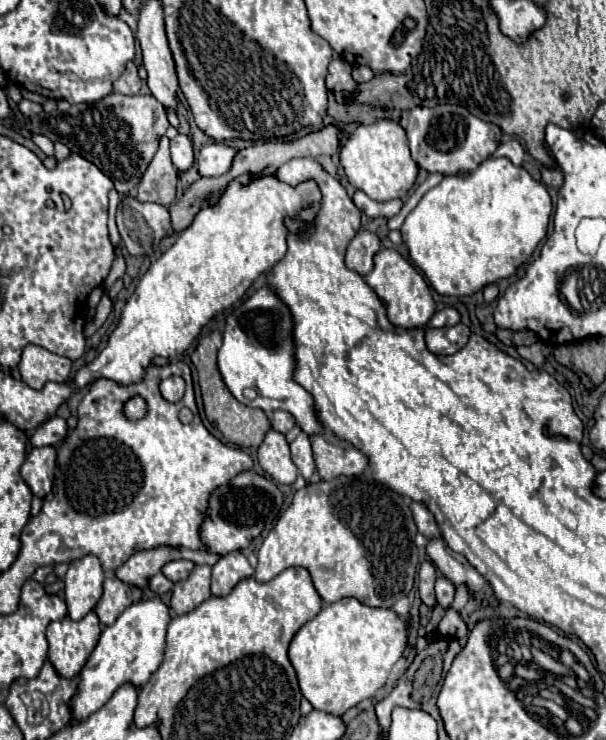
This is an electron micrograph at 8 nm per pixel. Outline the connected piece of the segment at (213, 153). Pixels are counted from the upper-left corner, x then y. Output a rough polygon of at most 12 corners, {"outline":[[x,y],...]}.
{"outline":[[206,144],[196,158],[200,176],[222,176],[236,152]]}

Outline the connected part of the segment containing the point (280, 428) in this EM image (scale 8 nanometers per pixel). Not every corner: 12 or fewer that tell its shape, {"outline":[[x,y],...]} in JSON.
{"outline":[[274,412],[272,428],[286,434],[294,424],[288,412]]}

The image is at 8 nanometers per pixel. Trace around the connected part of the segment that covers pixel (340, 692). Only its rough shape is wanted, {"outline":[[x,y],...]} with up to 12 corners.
{"outline":[[356,598],[290,644],[302,696],[342,716],[372,698],[410,620]]}

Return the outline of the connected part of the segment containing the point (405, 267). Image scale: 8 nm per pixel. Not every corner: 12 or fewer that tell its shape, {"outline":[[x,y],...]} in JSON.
{"outline":[[382,248],[364,280],[394,326],[426,328],[426,280]]}

